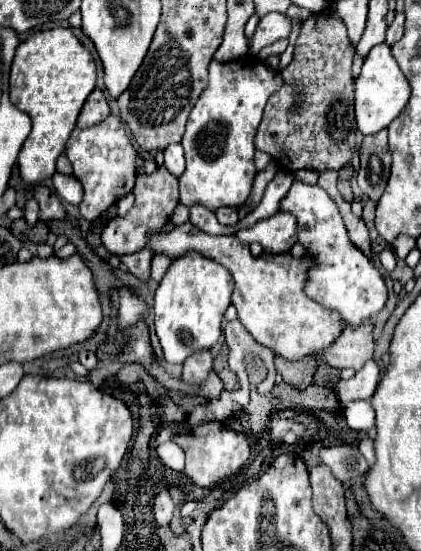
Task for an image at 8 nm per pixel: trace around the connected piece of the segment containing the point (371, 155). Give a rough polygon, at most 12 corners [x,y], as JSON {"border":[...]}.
{"border":[[388,130],[364,136],[358,186],[378,202],[390,176]]}

